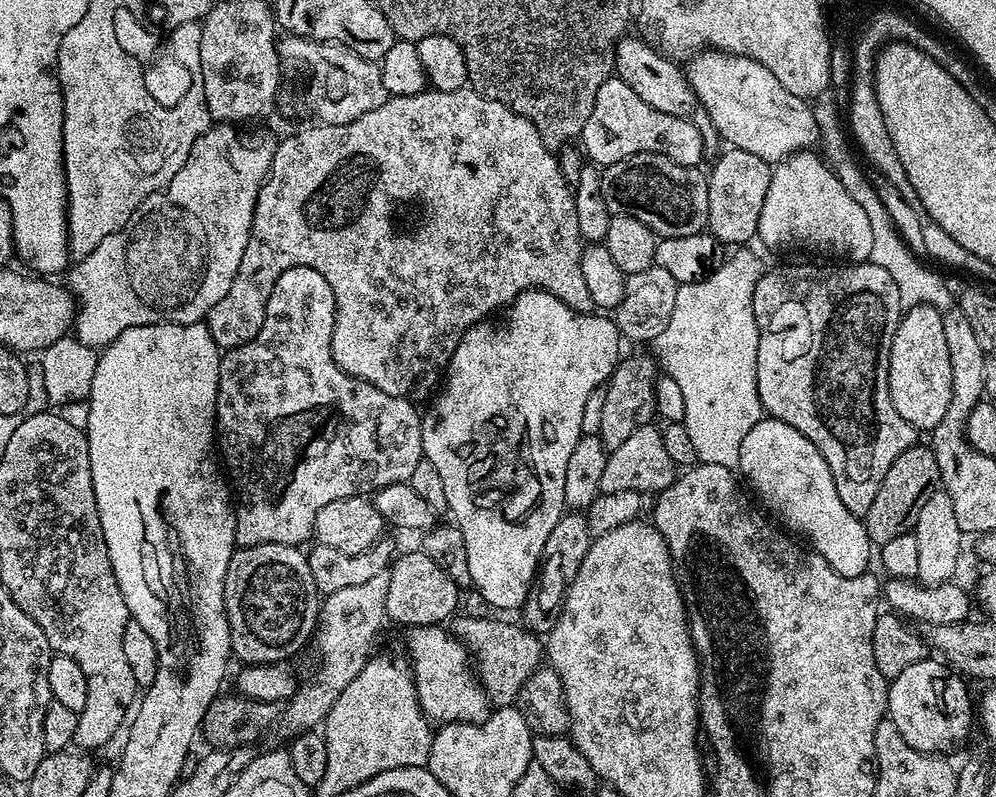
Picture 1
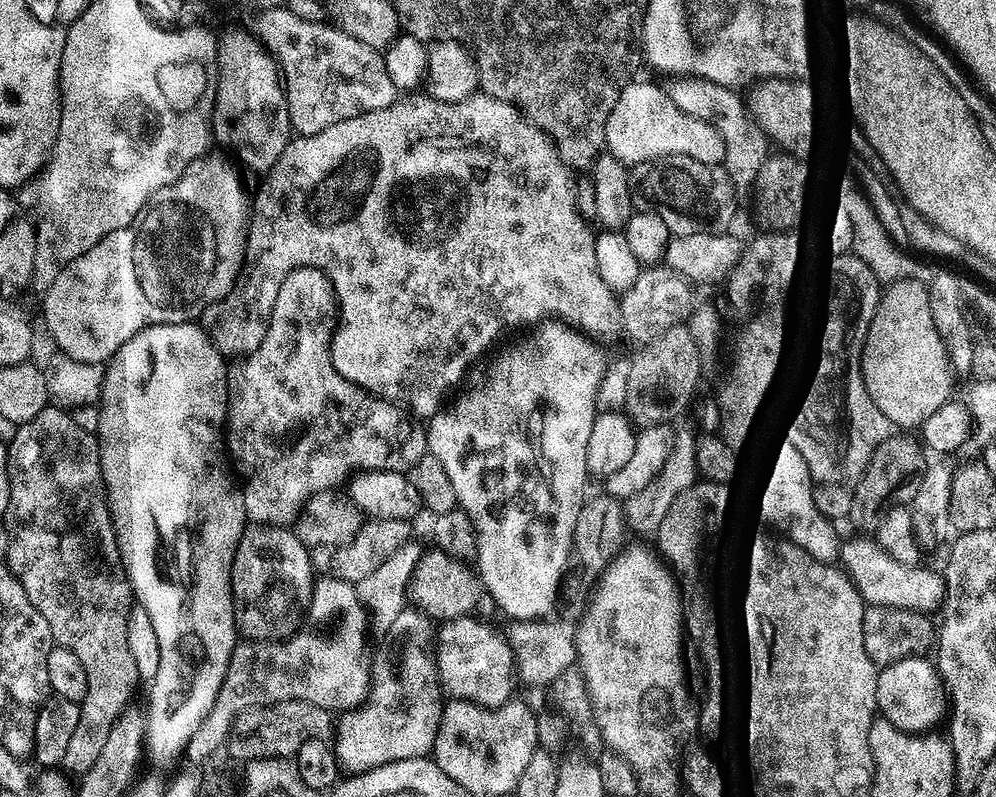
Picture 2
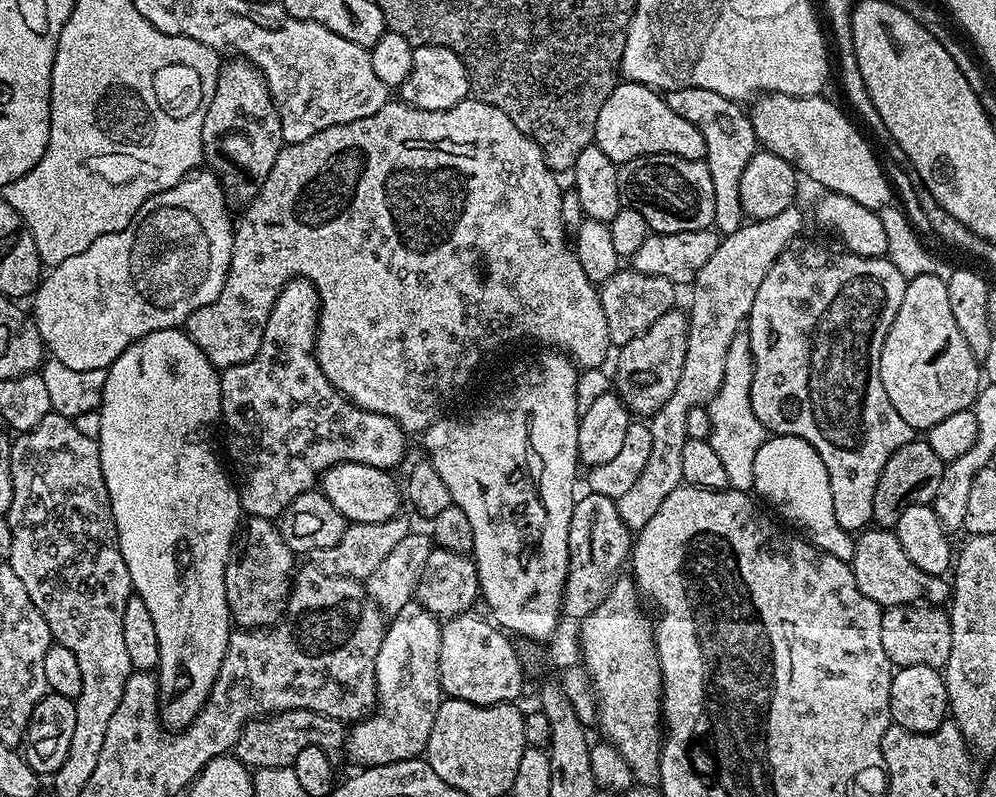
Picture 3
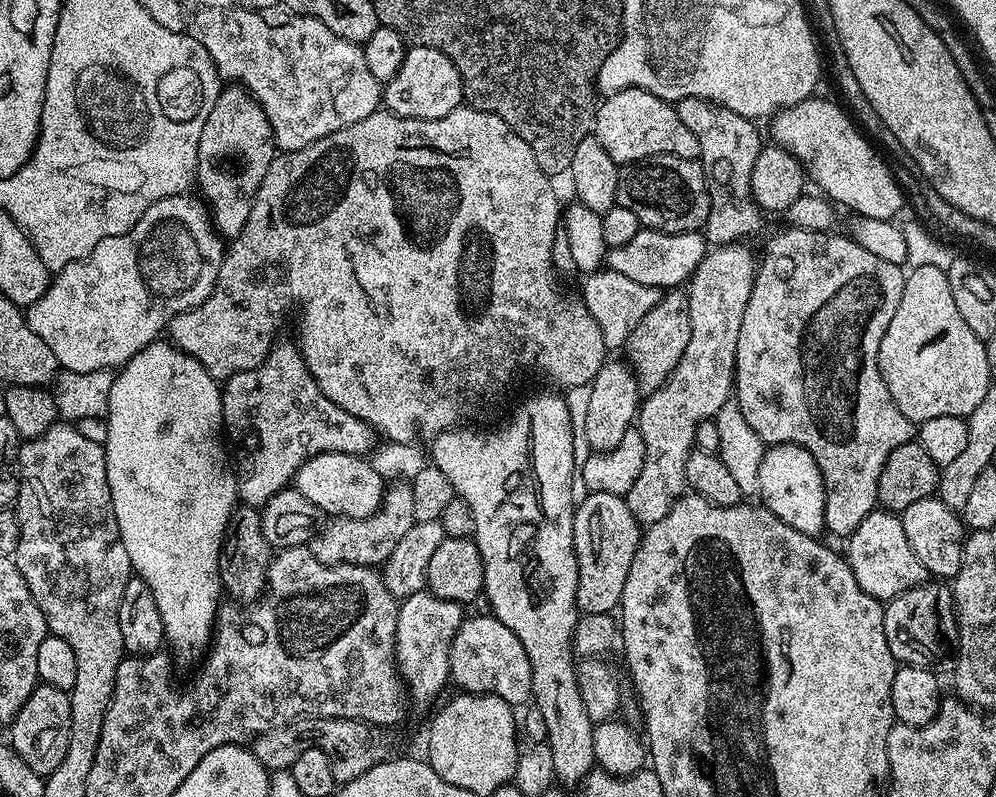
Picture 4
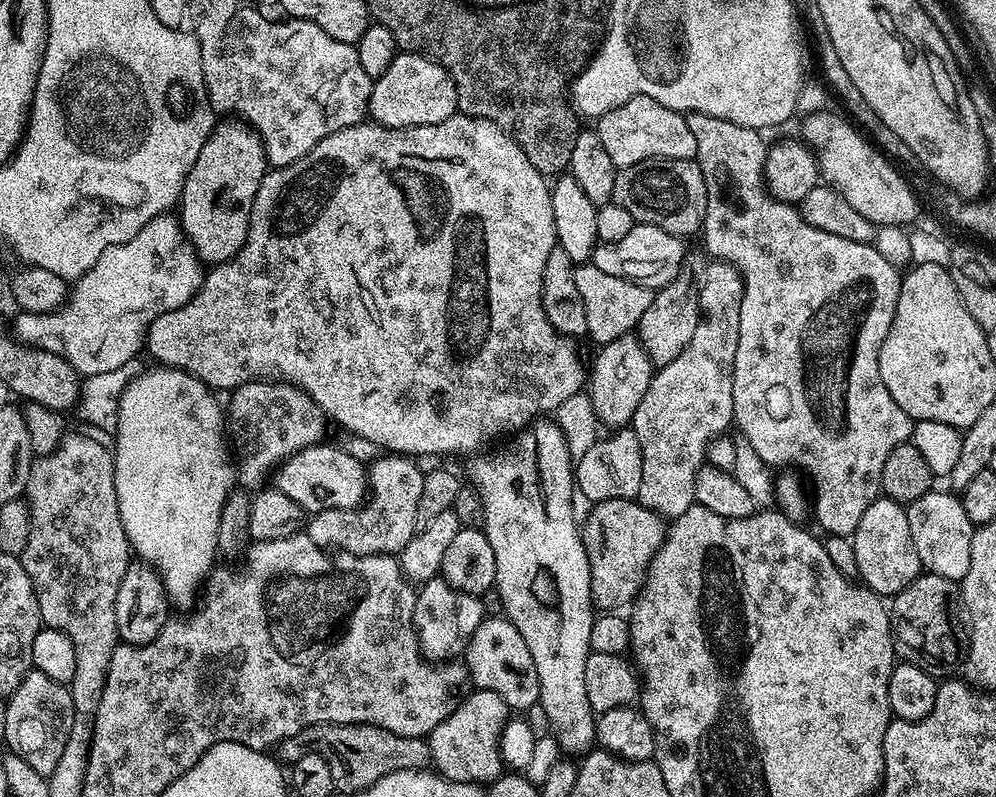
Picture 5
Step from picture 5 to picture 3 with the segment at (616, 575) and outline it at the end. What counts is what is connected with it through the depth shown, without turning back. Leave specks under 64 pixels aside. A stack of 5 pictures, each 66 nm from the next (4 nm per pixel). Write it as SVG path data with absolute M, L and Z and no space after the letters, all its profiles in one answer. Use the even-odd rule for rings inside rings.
M596 493L583 496L572 509L568 531L568 576L562 601L563 615L577 622L588 617L605 600L616 572L629 559L632 545L632 533L622 522L615 501Z

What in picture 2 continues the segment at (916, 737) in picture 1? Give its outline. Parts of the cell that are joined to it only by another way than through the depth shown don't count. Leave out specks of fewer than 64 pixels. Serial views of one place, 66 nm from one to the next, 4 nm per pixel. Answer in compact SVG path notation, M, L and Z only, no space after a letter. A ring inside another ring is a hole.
M910 656L907 660L898 660L889 663L888 669L880 672L879 701L878 708L883 719L889 720L893 726L903 732L913 734L928 734L932 728L944 715L947 717L950 712L950 693L945 685L943 677L936 669L935 663L931 659Z

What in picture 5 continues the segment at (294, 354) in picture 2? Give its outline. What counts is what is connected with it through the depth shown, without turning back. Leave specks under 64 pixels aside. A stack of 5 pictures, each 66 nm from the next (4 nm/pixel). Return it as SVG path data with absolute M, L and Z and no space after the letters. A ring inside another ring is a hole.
M268 378L249 380L229 396L232 397L228 404L226 400L226 428L230 433L231 447L238 453L238 480L245 484L241 484L245 489L259 489L267 481L264 479L268 475L269 479L274 469L295 452L325 439L324 411L299 384L273 382Z

